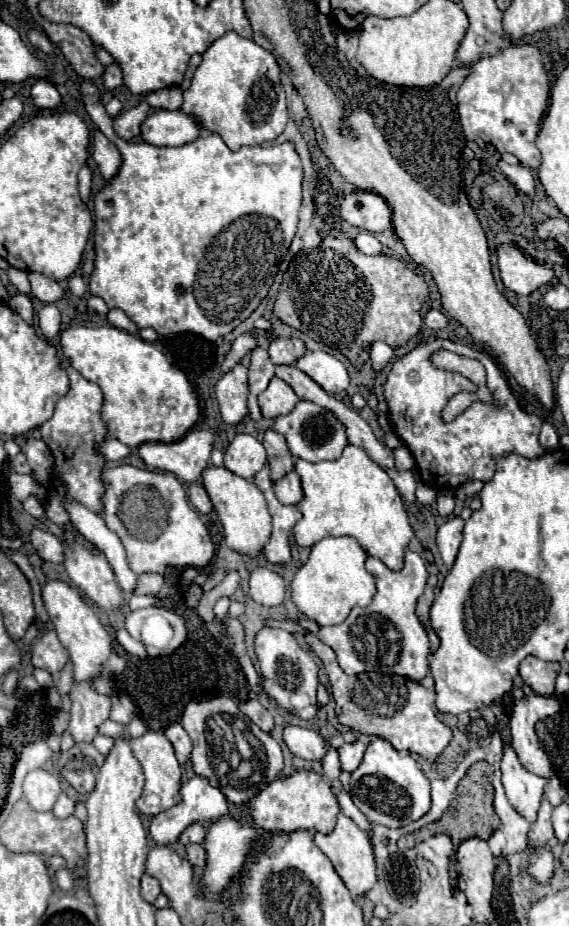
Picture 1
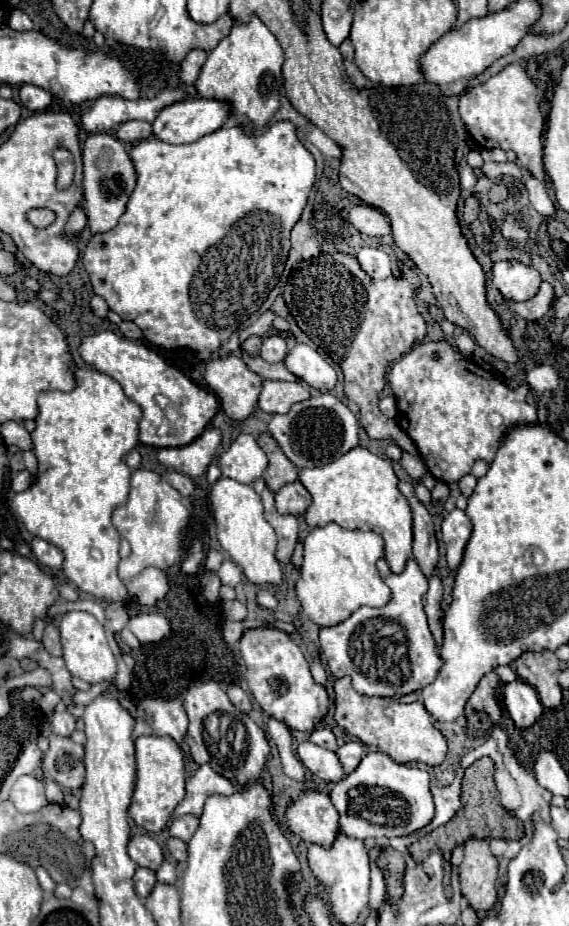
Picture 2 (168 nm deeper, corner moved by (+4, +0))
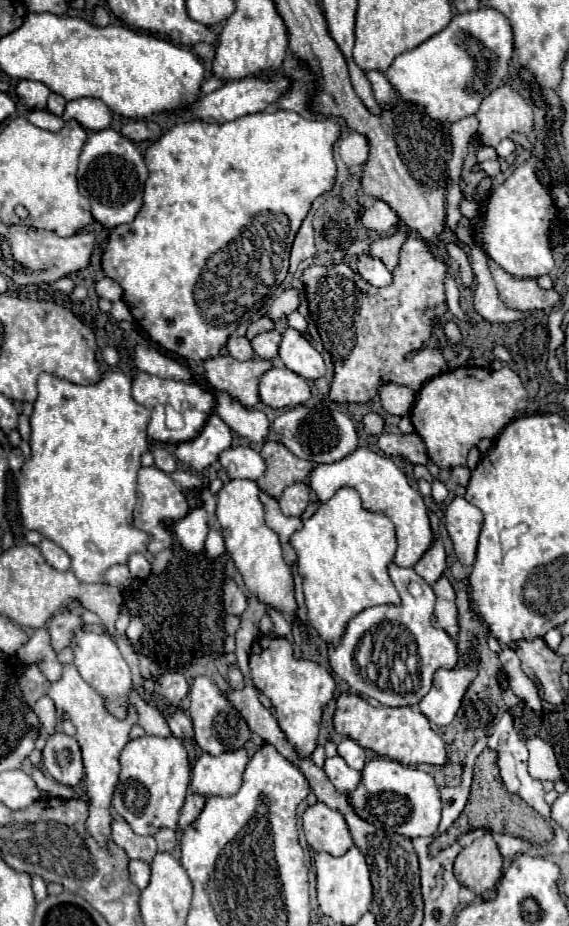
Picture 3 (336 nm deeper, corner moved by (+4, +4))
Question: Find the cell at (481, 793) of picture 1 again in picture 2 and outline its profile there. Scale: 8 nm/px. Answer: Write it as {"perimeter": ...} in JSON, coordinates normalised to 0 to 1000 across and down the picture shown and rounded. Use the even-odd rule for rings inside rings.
{"perimeter":[[[840,819],[826,829],[819,829],[815,834],[815,842],[812,842],[812,873],[801,877],[801,881],[780,890],[777,894],[763,896],[749,907],[752,914],[724,914],[721,922],[731,929],[738,927],[738,920],[756,920],[766,916],[780,916],[780,903],[794,914],[805,914],[826,905],[886,905],[889,896],[886,896],[886,881],[889,875],[875,864],[875,853],[868,847],[868,823],[861,819]]]}

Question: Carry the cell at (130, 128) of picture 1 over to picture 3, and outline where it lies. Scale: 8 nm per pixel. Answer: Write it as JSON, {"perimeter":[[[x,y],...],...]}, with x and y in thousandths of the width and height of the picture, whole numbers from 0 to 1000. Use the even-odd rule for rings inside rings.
{"perimeter":[[[228,130],[214,136],[211,143],[232,153],[253,153],[253,151],[274,151],[281,147],[281,136],[264,130],[264,140],[260,140],[257,130]]]}

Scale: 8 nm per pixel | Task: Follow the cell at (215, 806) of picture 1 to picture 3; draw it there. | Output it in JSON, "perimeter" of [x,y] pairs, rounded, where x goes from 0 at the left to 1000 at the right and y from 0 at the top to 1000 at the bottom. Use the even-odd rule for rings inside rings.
{"perimeter":[[[432,810],[397,812],[387,816],[355,814],[337,832],[334,855],[351,860],[408,860],[425,847],[425,834],[432,829]]]}

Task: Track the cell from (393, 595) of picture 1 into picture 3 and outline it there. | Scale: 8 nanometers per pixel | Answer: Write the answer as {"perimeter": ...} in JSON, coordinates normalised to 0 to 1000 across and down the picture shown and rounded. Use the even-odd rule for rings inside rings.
{"perimeter":[[[692,607],[682,611],[682,620],[707,650],[699,654],[654,654],[626,663],[612,672],[605,685],[598,687],[598,693],[594,695],[576,693],[576,713],[587,728],[605,737],[612,737],[612,741],[629,749],[661,754],[678,762],[728,762],[756,745],[759,728],[770,721],[798,721],[805,717],[805,702],[794,689],[784,683],[766,680],[756,672],[763,661],[763,639],[756,631],[749,631],[749,626],[742,626],[742,622],[728,618],[728,613],[703,613]]]}

